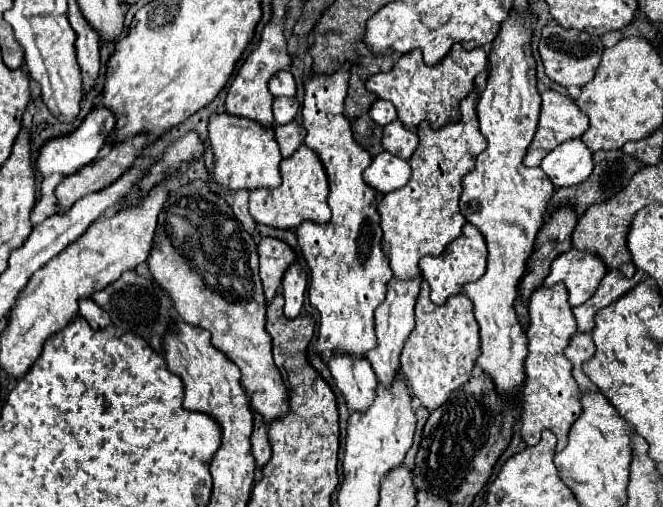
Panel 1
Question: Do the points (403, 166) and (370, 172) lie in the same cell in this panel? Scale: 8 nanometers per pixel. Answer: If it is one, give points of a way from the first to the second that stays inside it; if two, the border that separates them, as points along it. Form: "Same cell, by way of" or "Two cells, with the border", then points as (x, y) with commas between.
Same cell, by way of (392, 180)

